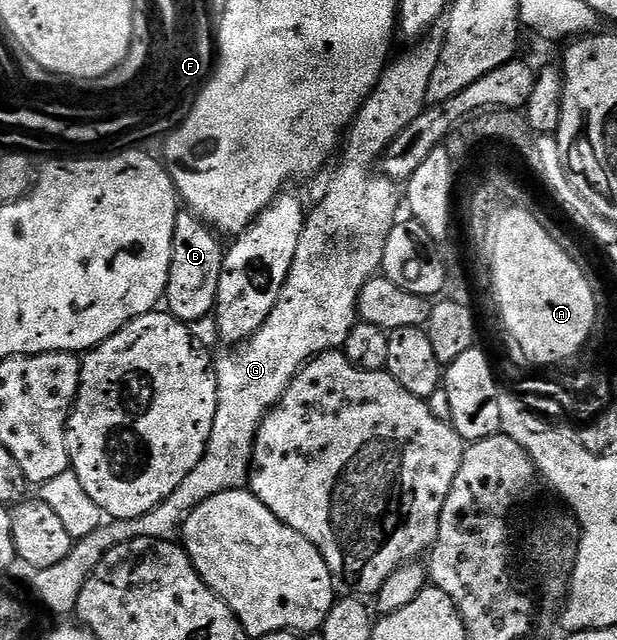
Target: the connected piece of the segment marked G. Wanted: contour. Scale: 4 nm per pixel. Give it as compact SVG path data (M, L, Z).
M419 40L414 43L415 46L412 48L408 54L403 54L399 59L396 57L394 61L388 65L387 69L384 70L383 74L379 77L379 82L373 88L373 92L369 97L363 102L363 107L359 109L359 114L356 116L355 121L351 123L349 129L345 134L345 146L347 142L347 151L344 152L343 158L344 162L340 164L339 171L335 174L335 179L333 179L332 174L329 172L330 169L324 168L318 173L311 176L308 181L309 188L307 190L309 196L307 195L308 201L310 200L316 204L315 207L310 207L309 213L306 215L305 221L303 223L303 231L301 232L301 244L297 244L297 256L293 256L293 268L289 268L289 276L285 280L285 284L281 288L281 296L277 300L277 304L273 308L273 312L269 312L269 316L265 320L265 324L261 324L261 328L254 334L253 337L246 339L242 344L236 345L228 354L223 354L214 359L215 364L215 375L217 376L217 416L213 416L213 432L209 432L209 444L205 448L205 456L201 456L201 461L197 464L197 468L193 468L193 472L189 472L189 476L185 476L185 480L181 480L181 484L177 484L177 488L167 499L161 504L157 504L157 508L153 508L149 512L145 512L145 516L140 518L134 518L133 520L121 520L120 522L111 520L106 524L108 526L99 526L102 522L105 522L105 515L101 508L97 508L97 503L88 496L85 492L85 487L81 484L81 480L77 480L77 476L73 471L67 469L65 472L61 472L61 476L53 476L53 480L42 483L38 487L39 492L37 492L37 498L43 501L45 504L49 504L55 515L58 515L58 519L62 521L62 525L69 532L69 536L74 540L78 540L74 543L72 550L59 564L54 564L51 568L45 568L44 570L34 571L33 577L35 577L35 594L37 597L43 601L43 606L47 610L52 610L55 614L69 614L69 616L75 614L75 605L77 600L81 596L81 588L85 588L85 584L89 579L95 574L95 569L97 564L101 564L101 560L113 549L115 546L120 546L125 544L129 540L134 538L152 538L153 540L165 540L166 542L178 539L180 537L183 522L185 519L194 512L199 505L205 500L209 500L213 496L217 496L221 492L229 492L230 490L241 490L248 485L251 476L251 457L253 456L253 444L255 443L255 437L259 431L259 426L263 423L263 418L266 414L270 413L274 409L275 405L281 400L283 393L289 384L293 380L293 376L297 376L297 372L301 369L304 364L311 358L314 358L317 354L324 354L327 350L337 350L342 348L345 344L345 340L349 336L349 332L355 326L357 321L357 311L359 308L359 290L365 286L367 281L373 277L376 277L380 273L383 264L383 253L385 252L385 240L389 236L389 232L394 228L397 219L400 217L399 206L401 210L401 190L400 187L392 180L392 178L387 177L386 174L380 172L378 169L375 170L371 165L378 163L383 157L383 153L389 148L389 144L393 144L395 137L400 134L405 128L409 128L409 124L413 124L413 120L417 120L417 116L421 116L421 112L426 110L429 103L427 101L427 93L429 92L429 80L433 77L433 68L437 68L437 60L439 59L439 47L440 43L427 42L428 40Z

